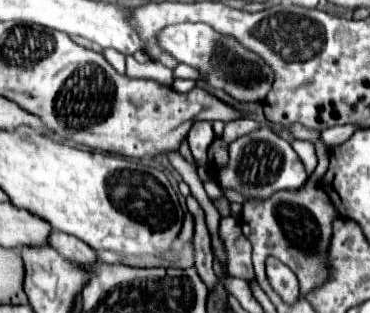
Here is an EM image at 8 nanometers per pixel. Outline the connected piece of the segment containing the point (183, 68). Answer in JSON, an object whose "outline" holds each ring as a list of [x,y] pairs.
{"outline":[[[180,64],[176,70],[174,70],[174,78],[192,78],[192,80],[198,80],[200,78],[200,70],[188,66],[188,64]]]}

